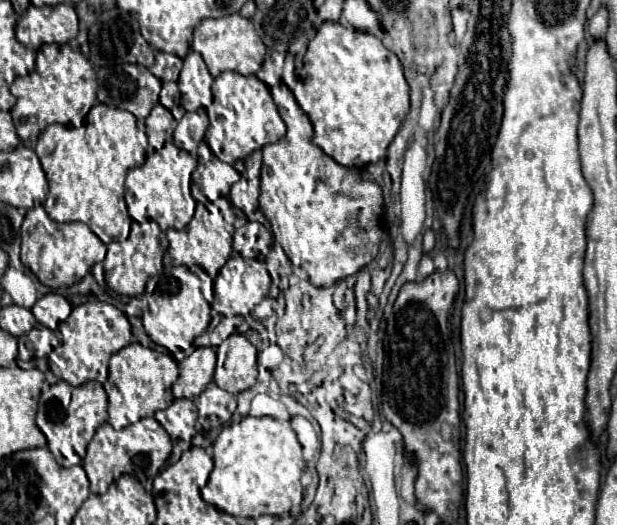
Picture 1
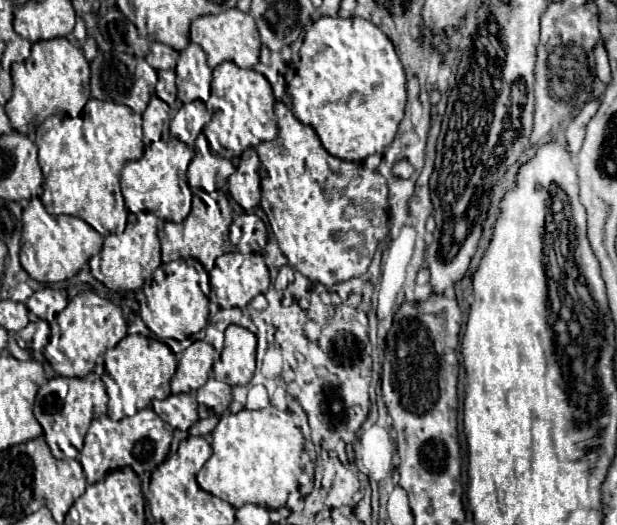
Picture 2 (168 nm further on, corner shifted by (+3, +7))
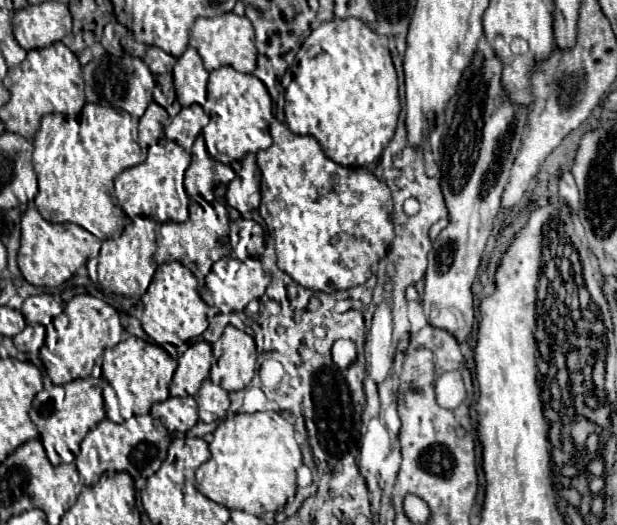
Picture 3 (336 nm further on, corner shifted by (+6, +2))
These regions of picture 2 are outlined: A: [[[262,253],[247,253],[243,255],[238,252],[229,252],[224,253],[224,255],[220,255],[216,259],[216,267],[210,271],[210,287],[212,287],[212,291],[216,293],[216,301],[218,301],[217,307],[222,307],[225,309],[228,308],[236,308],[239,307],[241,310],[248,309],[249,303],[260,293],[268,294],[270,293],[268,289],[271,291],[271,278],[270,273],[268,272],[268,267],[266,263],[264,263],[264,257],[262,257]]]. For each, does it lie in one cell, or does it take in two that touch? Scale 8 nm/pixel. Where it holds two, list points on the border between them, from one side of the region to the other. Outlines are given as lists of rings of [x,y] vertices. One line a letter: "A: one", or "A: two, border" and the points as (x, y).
A: one

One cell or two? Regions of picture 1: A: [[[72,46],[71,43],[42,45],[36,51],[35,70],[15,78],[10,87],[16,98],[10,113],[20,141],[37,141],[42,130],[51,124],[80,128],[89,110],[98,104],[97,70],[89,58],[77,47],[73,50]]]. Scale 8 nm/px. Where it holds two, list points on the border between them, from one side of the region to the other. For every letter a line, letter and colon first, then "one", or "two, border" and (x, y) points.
A: one

